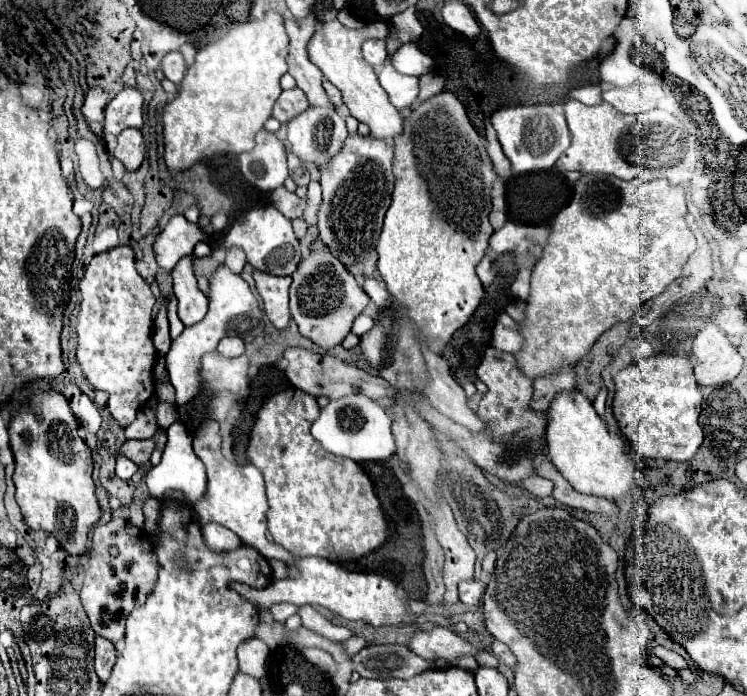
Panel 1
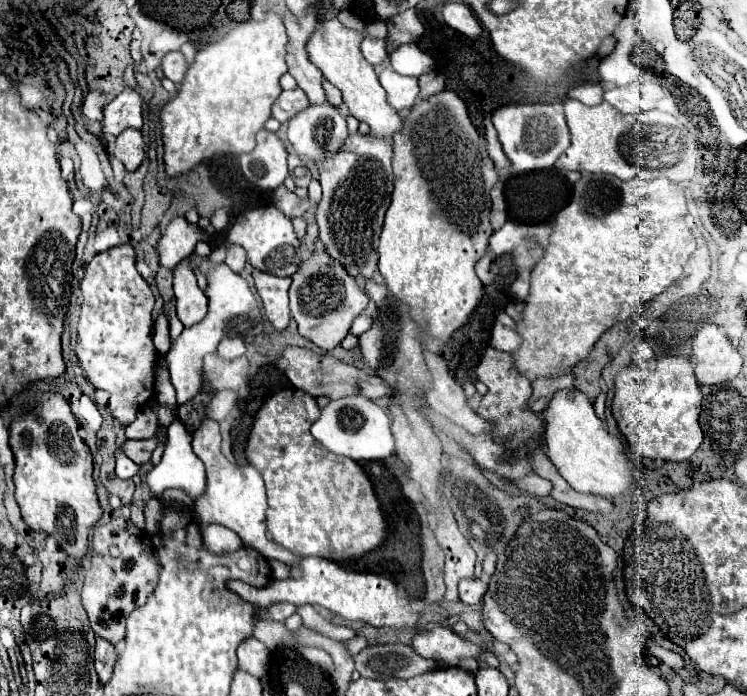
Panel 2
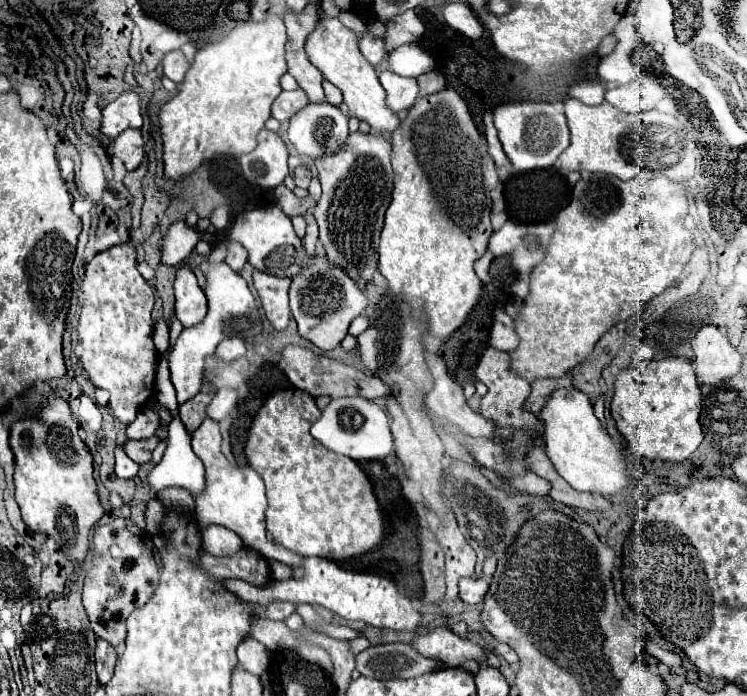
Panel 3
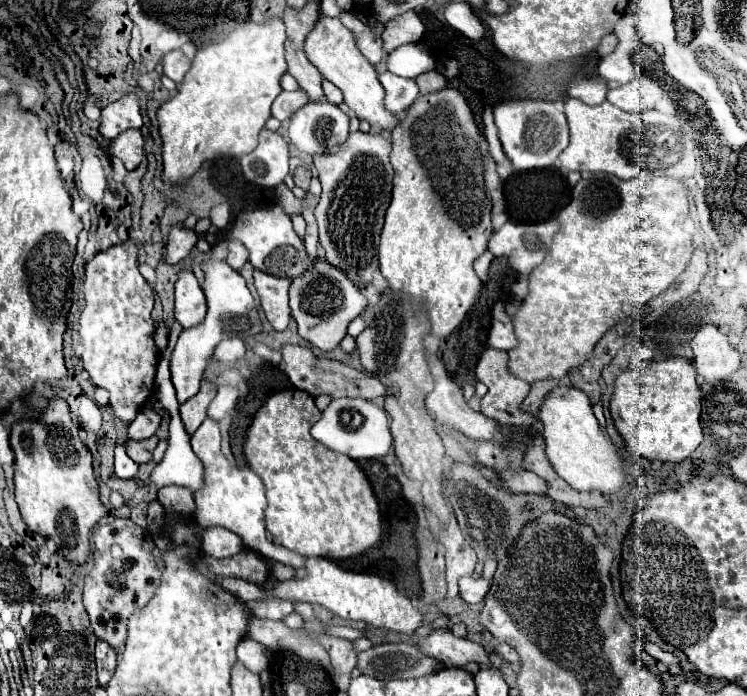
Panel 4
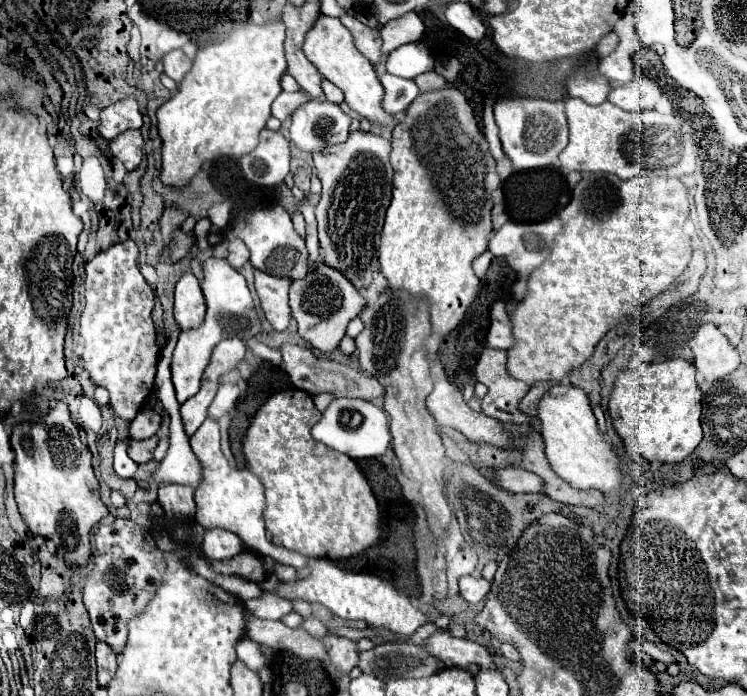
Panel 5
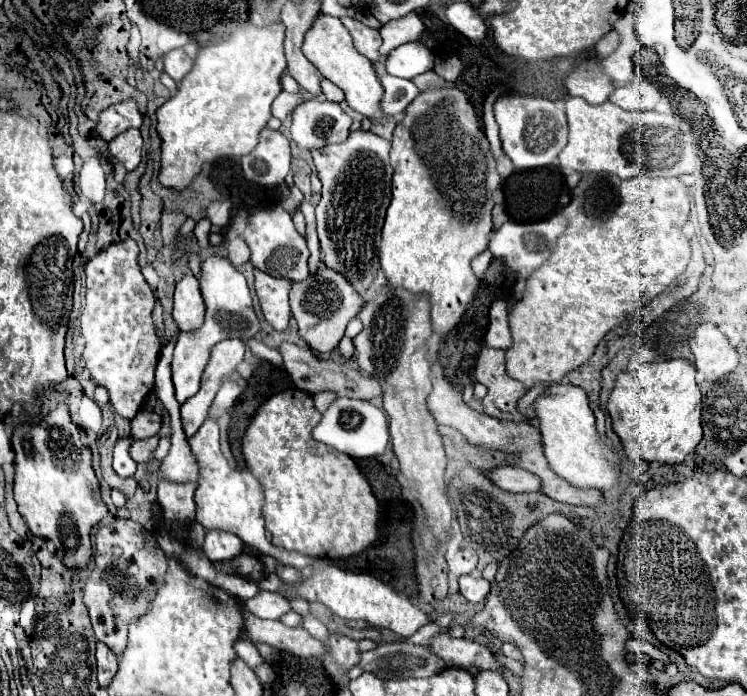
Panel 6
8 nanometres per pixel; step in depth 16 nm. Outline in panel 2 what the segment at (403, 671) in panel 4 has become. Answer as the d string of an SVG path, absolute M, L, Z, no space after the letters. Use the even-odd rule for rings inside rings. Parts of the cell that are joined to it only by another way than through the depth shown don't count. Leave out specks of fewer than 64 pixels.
M384 644L368 646L354 656L354 668L364 678L388 680L392 678L412 678L436 668L434 660L426 660L410 650L406 644Z

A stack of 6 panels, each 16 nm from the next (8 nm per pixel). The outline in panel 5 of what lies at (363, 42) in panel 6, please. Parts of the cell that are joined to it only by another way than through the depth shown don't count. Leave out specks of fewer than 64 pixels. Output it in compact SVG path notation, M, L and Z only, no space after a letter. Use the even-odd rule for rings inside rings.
M343 15L340 17L342 24L354 34L354 40L356 40L356 48L372 62L372 64L378 64L380 58L382 58L382 38L380 34L374 30L374 28L368 28L364 26L362 22L350 15Z

